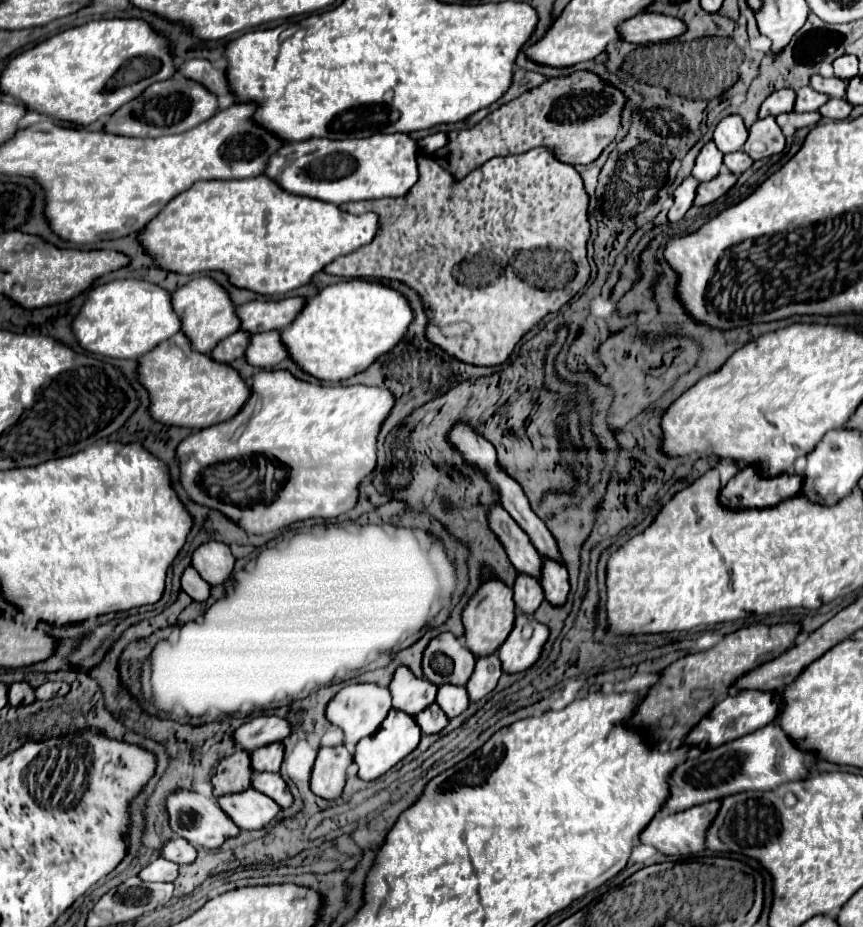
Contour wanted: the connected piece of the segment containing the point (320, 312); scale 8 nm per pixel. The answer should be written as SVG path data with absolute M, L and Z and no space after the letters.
M348 280L326 286L316 296L308 298L302 312L298 312L292 324L280 332L280 338L286 352L290 354L290 360L294 360L302 372L322 382L340 382L366 370L378 356L382 356L382 352L394 348L394 344L402 340L402 332L406 332L406 324L410 324L410 320L412 310L408 306L408 300L400 292L378 282Z

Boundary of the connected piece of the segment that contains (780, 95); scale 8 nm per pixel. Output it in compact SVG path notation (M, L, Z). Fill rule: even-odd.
M782 88L782 90L772 92L760 108L760 118L790 112L794 108L794 100L796 100L796 90L794 88Z

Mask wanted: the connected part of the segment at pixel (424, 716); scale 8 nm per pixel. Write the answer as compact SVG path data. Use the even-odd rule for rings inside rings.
M430 704L426 710L418 712L418 716L414 718L422 728L422 734L436 734L448 724L448 716L442 712L442 708L438 708L438 704Z

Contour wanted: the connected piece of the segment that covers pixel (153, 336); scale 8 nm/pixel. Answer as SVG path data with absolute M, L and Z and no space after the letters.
M112 280L88 292L70 328L76 342L90 354L136 360L158 346L158 342L174 336L180 324L170 308L170 294L166 290L142 280Z

